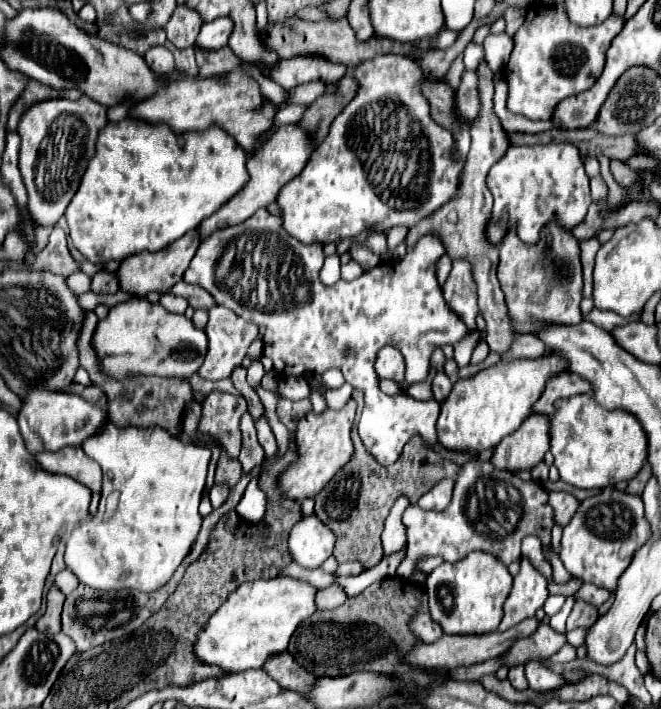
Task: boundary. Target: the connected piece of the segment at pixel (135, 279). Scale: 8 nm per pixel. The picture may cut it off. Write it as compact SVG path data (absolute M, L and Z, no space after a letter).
M191 230L189 234L185 234L185 238L179 238L177 242L173 242L173 246L167 246L165 250L161 250L161 254L133 254L133 256L125 258L115 272L115 276L119 280L119 288L131 296L147 296L149 292L169 290L175 282L181 280L191 258L195 256L199 244L201 244L199 232Z

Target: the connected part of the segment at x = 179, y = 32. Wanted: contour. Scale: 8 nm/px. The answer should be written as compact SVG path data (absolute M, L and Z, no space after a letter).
M177 6L169 24L165 26L167 40L173 42L177 48L189 48L197 40L201 24L203 24L203 20L197 12L189 10L187 6Z

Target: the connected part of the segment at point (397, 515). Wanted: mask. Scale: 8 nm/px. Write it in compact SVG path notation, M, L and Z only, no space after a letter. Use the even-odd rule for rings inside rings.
M399 498L393 504L393 508L391 508L391 512L389 512L387 520L385 520L385 530L383 530L383 536L381 536L385 556L391 554L391 552L401 550L407 544L407 532L405 532L405 524L401 520L401 516L403 516L407 506L409 506L409 500L407 498Z

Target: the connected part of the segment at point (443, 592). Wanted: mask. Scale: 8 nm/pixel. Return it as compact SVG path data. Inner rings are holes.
M471 552L455 564L443 562L427 574L425 580L431 616L435 622L445 626L447 634L487 634L497 630L511 586L511 572L497 556L489 552Z

